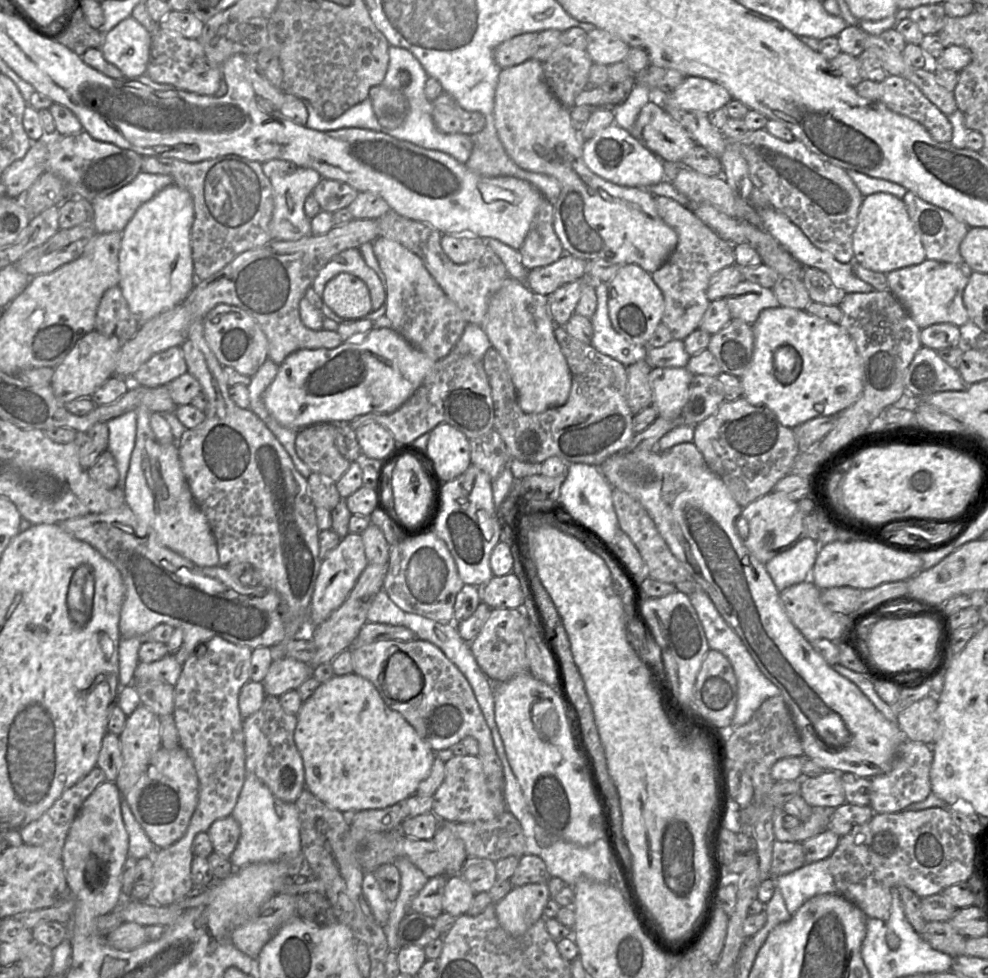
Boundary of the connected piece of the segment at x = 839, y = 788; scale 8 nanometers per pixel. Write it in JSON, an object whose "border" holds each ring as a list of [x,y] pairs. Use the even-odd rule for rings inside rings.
{"border":[[[825,771],[815,777],[804,777],[800,796],[811,807],[837,808],[846,802],[841,775],[845,772]]]}

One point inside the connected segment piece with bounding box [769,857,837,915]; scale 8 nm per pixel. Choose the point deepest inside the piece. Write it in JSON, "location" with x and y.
{"location":[797,887]}

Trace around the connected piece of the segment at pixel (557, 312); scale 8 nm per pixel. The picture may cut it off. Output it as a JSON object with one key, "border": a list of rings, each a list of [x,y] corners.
{"border":[[[585,276],[580,280],[567,283],[546,296],[546,306],[556,326],[564,326],[574,313],[585,285],[596,286],[601,283]]]}

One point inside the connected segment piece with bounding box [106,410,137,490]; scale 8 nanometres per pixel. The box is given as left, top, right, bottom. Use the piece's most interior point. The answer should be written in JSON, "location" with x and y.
{"location":[122,430]}

